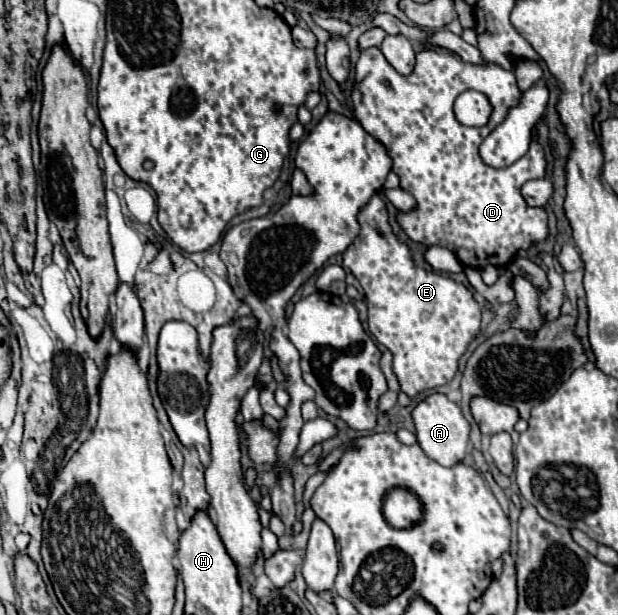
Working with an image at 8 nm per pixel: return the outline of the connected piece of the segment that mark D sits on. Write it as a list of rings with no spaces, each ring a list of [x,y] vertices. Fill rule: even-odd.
[[[368,48],[360,54],[360,60],[356,62],[356,84],[352,90],[352,106],[356,120],[364,126],[366,132],[370,132],[374,138],[378,138],[392,158],[392,170],[400,178],[400,188],[406,190],[416,198],[416,208],[408,212],[398,212],[398,224],[404,230],[404,234],[422,246],[442,246],[452,250],[462,266],[482,270],[484,266],[492,264],[496,268],[506,268],[518,254],[518,250],[528,250],[532,244],[546,242],[548,240],[548,212],[544,208],[532,208],[526,204],[526,200],[520,194],[520,188],[534,178],[546,176],[546,156],[544,148],[538,142],[538,130],[532,130],[532,142],[530,150],[514,162],[514,166],[494,170],[486,164],[482,164],[478,156],[478,146],[482,140],[506,120],[506,114],[518,106],[522,98],[522,90],[516,84],[514,72],[502,70],[496,64],[488,66],[474,66],[468,62],[462,62],[454,54],[442,54],[436,50],[420,50],[416,54],[416,66],[414,72],[408,76],[398,74],[380,48]],[[464,90],[478,90],[486,94],[494,106],[494,112],[490,116],[490,122],[484,128],[468,128],[456,122],[452,114],[452,104],[458,94]]]

